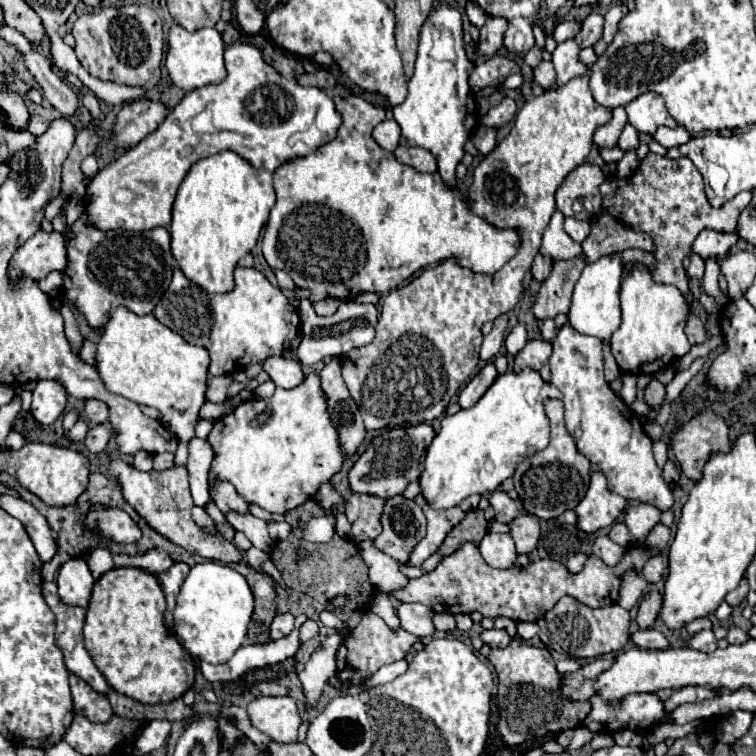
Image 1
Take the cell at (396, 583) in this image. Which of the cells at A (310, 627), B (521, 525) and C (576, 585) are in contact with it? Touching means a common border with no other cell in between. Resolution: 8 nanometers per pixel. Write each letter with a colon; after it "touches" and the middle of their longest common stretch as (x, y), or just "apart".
A: apart
B: apart
C: touches (400, 589)

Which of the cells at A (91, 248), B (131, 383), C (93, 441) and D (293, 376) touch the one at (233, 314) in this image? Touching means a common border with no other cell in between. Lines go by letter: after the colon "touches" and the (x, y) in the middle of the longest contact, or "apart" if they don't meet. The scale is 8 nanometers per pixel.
A: touches (159, 299)
B: touches (186, 341)
C: apart
D: touches (270, 355)

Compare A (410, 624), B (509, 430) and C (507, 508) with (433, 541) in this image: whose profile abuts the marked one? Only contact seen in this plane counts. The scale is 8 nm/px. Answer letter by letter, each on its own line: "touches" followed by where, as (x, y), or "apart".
A: apart
B: touches (435, 507)
C: apart

